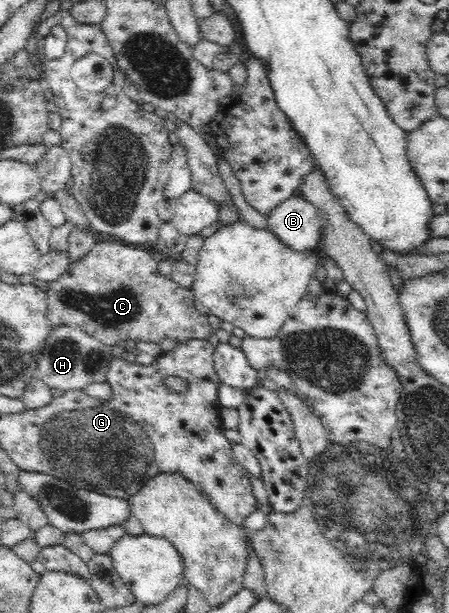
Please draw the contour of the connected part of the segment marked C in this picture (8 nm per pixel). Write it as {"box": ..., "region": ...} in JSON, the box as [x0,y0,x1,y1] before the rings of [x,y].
{"box":[44,240,214,348],"region":[[[113,240],[95,242],[85,256],[70,262],[57,280],[47,284],[44,292],[47,299],[46,318],[50,327],[55,329],[62,325],[73,325],[109,348],[128,340],[160,344],[163,339],[168,338],[177,345],[187,340],[207,341],[214,330],[208,324],[208,318],[195,309],[192,290],[177,285],[171,276],[164,276],[157,265],[158,262],[144,249]]]}

